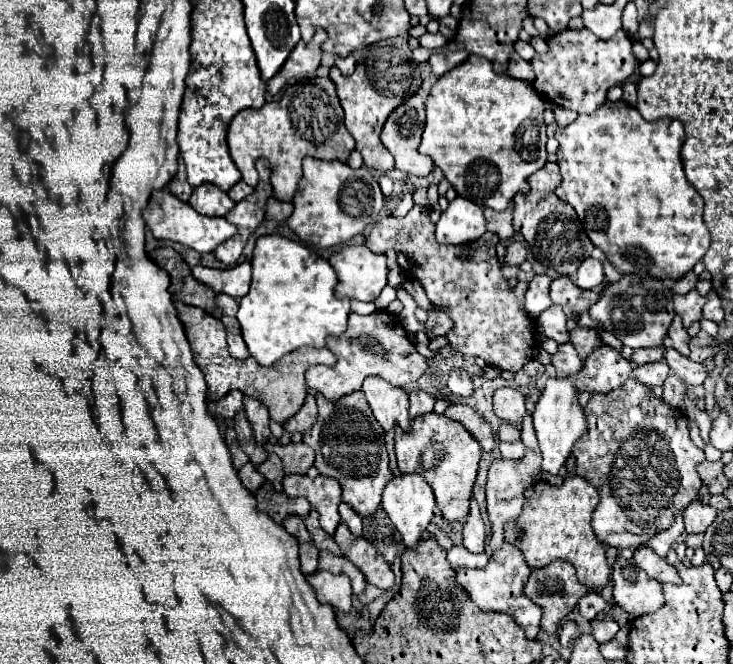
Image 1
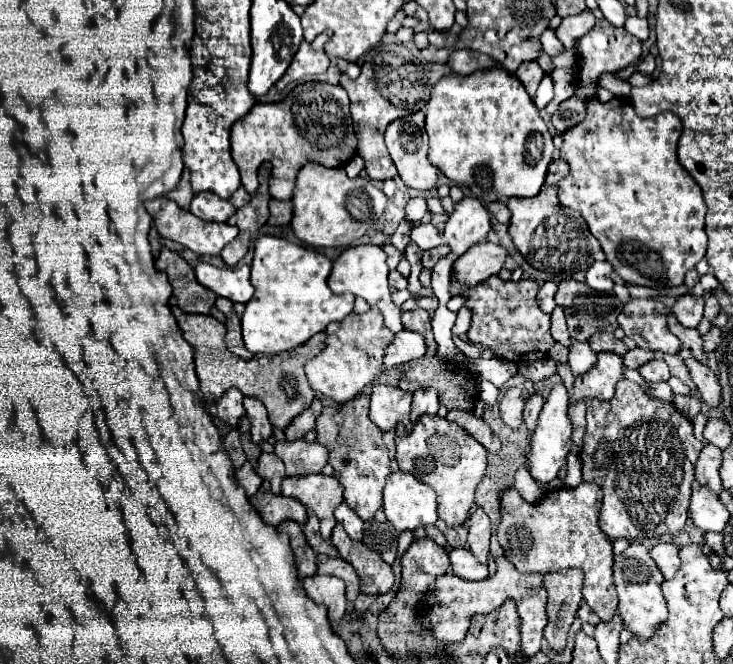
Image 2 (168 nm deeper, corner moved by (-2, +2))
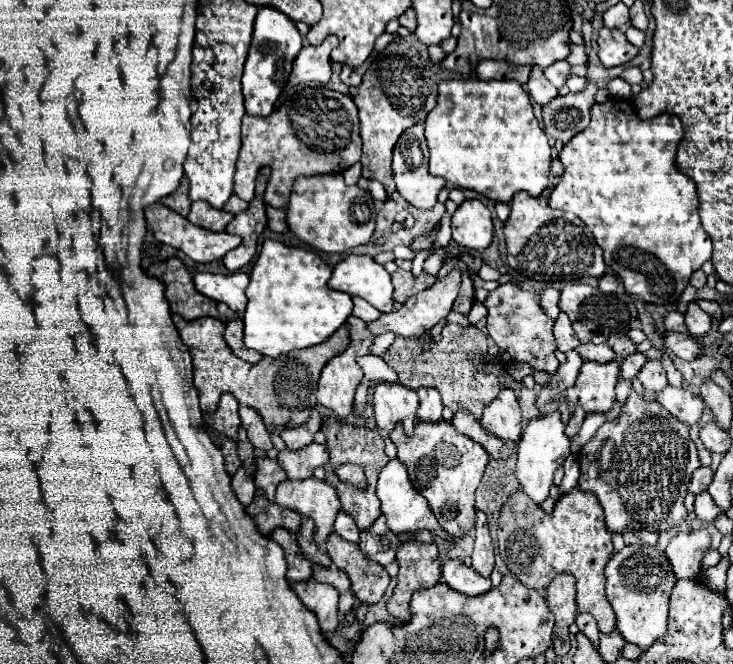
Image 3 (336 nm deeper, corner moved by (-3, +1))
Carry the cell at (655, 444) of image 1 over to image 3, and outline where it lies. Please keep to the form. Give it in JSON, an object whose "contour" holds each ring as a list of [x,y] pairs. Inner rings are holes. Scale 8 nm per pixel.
{"contour":[[[632,392],[624,404],[618,418],[604,422],[596,434],[580,448],[580,490],[592,492],[604,510],[608,532],[634,532],[634,530],[652,530],[656,534],[684,524],[688,512],[684,508],[686,488],[692,478],[692,472],[700,466],[698,452],[688,434],[688,424],[678,422],[664,406],[658,402],[646,402],[640,394]]]}

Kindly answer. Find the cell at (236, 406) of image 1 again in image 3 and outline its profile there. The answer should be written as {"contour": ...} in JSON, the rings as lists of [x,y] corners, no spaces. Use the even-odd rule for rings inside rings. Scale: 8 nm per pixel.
{"contour":[[[224,394],[218,402],[218,410],[214,412],[214,430],[226,434],[228,438],[236,440],[240,428],[240,418],[238,418],[238,402],[232,394]]]}

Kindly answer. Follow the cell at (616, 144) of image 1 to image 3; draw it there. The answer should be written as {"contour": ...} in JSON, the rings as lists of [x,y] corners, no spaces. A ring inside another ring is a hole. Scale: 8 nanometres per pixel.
{"contour":[[[608,98],[604,104],[594,104],[590,126],[576,134],[560,152],[564,176],[548,200],[548,206],[574,212],[592,230],[598,246],[604,250],[608,270],[622,280],[628,294],[640,296],[648,304],[676,304],[692,272],[700,270],[712,256],[712,242],[698,216],[696,184],[674,164],[680,138],[682,124],[672,114],[640,120],[630,100]]]}

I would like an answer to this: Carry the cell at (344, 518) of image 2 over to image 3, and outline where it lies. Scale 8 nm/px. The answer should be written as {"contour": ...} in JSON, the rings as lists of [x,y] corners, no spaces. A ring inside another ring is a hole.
{"contour":[[[344,510],[338,512],[338,518],[336,518],[336,522],[334,522],[334,532],[340,534],[344,540],[358,544],[358,534],[360,534],[360,530],[356,528],[356,524],[352,522],[352,518],[350,518]]]}

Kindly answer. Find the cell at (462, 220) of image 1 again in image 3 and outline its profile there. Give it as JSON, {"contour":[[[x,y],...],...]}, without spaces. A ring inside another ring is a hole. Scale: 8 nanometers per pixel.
{"contour":[[[466,200],[452,216],[452,240],[462,248],[484,250],[494,234],[490,210],[480,200]]]}

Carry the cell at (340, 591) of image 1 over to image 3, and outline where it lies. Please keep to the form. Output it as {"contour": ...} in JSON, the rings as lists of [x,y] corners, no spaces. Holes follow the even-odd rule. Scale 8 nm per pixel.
{"contour":[[[316,580],[296,582],[292,590],[298,594],[302,604],[312,610],[318,618],[322,632],[334,632],[338,626],[338,590],[328,584],[320,584]]]}

